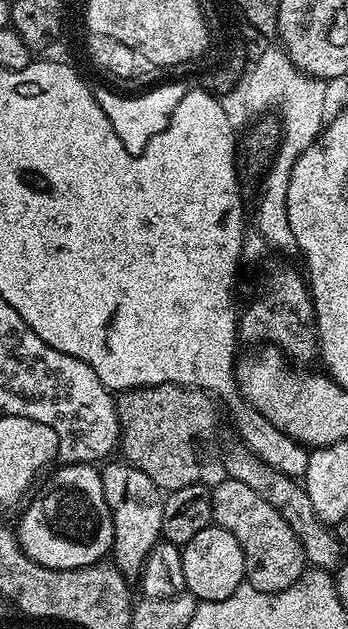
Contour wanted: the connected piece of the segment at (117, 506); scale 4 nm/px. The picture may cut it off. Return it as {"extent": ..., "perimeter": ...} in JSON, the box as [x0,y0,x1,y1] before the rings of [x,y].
{"extent":[98,460,165,580],"perimeter":[[[123,460],[112,461],[107,461],[98,474],[98,485],[102,492],[106,492],[106,504],[112,509],[114,540],[110,554],[114,559],[114,565],[124,573],[124,577],[136,580],[144,571],[150,552],[157,542],[161,541],[165,495],[154,484],[154,480],[146,476],[146,472]]]}

